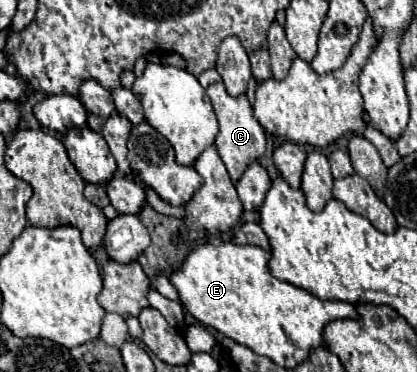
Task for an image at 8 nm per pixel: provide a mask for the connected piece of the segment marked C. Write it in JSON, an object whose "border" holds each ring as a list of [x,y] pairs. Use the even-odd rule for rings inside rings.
{"border":[[[214,82],[206,88],[206,94],[210,96],[210,102],[214,106],[214,112],[218,116],[220,122],[220,132],[216,136],[216,148],[218,154],[232,178],[232,182],[236,182],[240,178],[240,174],[246,170],[246,166],[254,160],[258,160],[264,150],[266,150],[266,132],[264,128],[256,122],[256,118],[252,116],[252,106],[246,98],[246,94],[240,96],[230,96],[226,92],[226,86],[222,82]]]}

